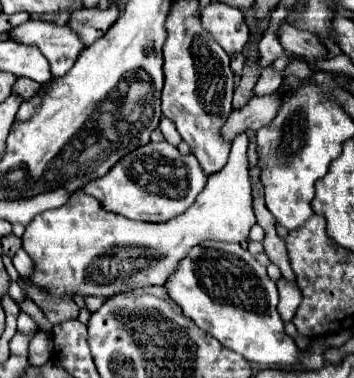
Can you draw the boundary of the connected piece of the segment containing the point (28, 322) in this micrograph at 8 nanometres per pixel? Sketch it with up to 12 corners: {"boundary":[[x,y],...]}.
{"boundary":[[24,312],[18,316],[20,332],[40,332],[38,324]]}

